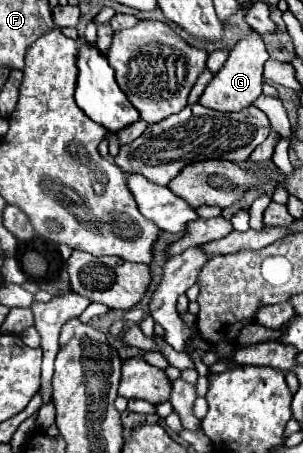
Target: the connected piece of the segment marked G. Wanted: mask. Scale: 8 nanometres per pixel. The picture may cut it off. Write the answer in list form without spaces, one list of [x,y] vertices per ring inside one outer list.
[[[250,29],[230,51],[224,67],[216,73],[216,77],[208,83],[200,97],[200,105],[216,111],[240,111],[250,107],[262,95],[262,69],[268,61],[268,51],[264,47],[262,35]]]

